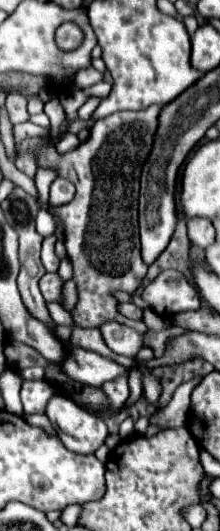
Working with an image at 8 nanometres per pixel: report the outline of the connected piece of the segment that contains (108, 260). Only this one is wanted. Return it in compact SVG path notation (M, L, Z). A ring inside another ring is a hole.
M154 104L146 110L140 112L114 112L102 120L98 120L94 124L94 128L90 130L90 136L86 142L82 142L78 148L74 148L68 154L58 154L56 148L52 146L40 146L40 138L30 138L24 140L20 144L20 152L24 152L26 148L38 148L38 160L40 166L56 166L58 174L62 178L68 178L74 186L76 186L76 196L72 202L64 204L64 206L56 206L52 208L52 214L56 214L64 228L66 228L66 248L68 248L68 258L74 264L74 282L78 286L78 302L76 306L70 310L72 320L76 326L80 328L98 328L102 322L106 320L118 320L134 330L138 330L140 334L146 334L146 324L140 320L130 320L126 316L122 316L118 312L118 300L112 296L114 290L118 292L126 292L126 294L134 294L144 276L146 276L146 264L142 262L140 256L140 236L138 236L138 188L140 188L140 172L144 166L144 160L150 156L152 150L152 142L158 130L158 114L160 114L160 106Z

